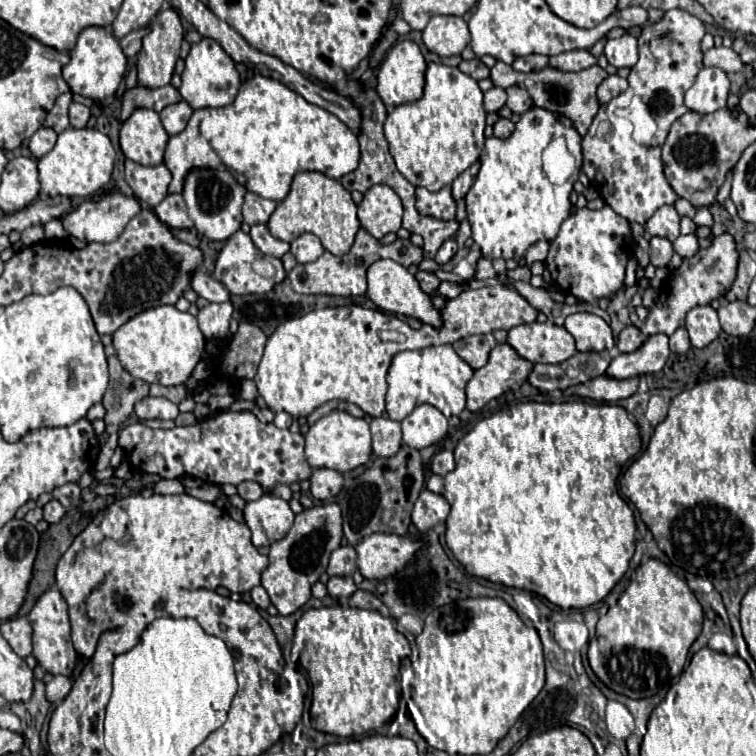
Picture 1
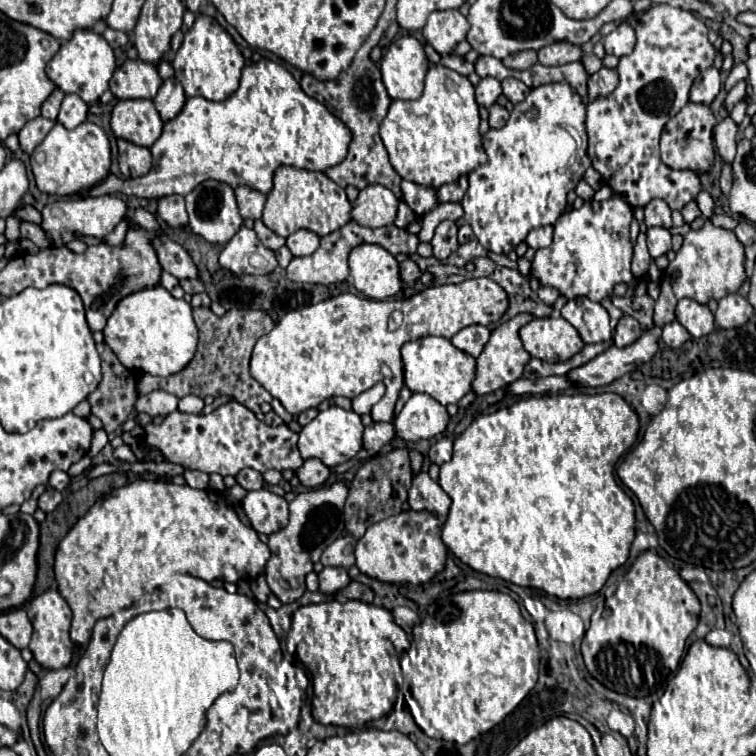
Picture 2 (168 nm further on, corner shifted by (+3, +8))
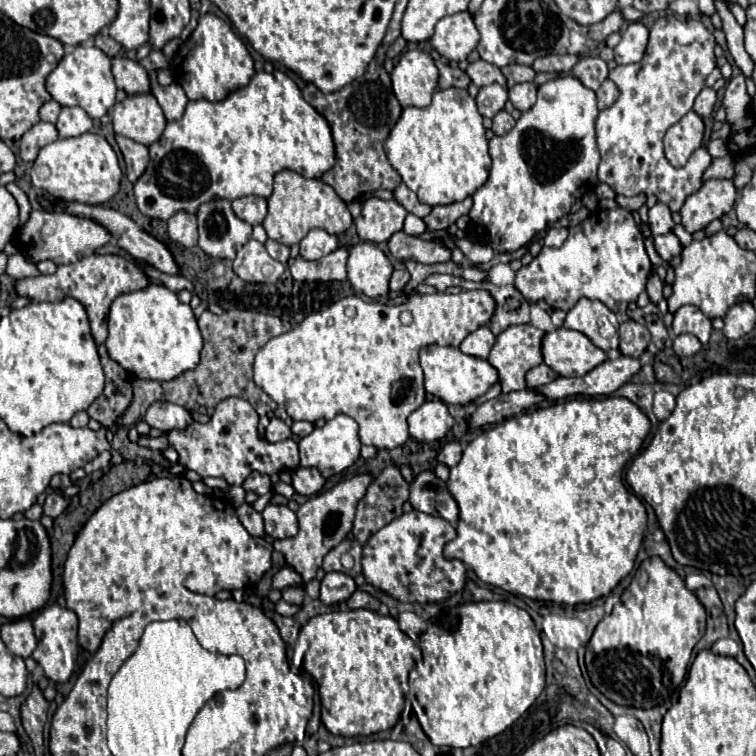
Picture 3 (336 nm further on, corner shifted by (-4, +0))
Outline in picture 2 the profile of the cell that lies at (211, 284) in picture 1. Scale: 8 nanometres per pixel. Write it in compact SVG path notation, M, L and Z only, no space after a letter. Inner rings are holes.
M157 236L155 248L157 248L157 256L159 256L159 262L165 272L171 272L179 280L199 278L197 264L191 260L191 256L187 254L187 250L183 246L169 240L167 236Z

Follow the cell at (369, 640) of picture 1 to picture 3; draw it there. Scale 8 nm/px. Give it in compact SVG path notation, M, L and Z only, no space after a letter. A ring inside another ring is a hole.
M364 608L320 614L308 620L300 629L300 643L294 648L292 664L297 668L302 666L302 670L316 680L321 706L328 712L322 713L321 721L332 734L370 736L388 730L398 722L404 708L402 688L409 688L409 673L420 660L419 646L398 628L398 622L392 616L382 616Z

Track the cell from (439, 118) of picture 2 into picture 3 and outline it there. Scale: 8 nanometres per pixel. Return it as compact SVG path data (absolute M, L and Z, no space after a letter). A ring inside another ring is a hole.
M448 88L448 90L438 90L432 98L432 104L426 108L404 108L384 148L392 168L400 174L402 182L412 192L418 194L420 202L428 206L440 206L440 204L460 202L466 196L472 196L486 182L490 172L490 154L484 132L486 130L482 126L482 116L476 108L474 98L466 90Z

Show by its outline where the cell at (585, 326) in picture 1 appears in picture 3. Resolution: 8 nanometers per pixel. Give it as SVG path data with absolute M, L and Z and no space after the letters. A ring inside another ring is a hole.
M580 298L578 304L568 312L564 328L586 334L598 348L606 352L608 359L613 360L621 355L616 314L610 312L600 300Z

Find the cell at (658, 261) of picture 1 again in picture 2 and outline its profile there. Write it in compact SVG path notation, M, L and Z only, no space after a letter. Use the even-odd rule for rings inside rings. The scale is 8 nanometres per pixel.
M649 228L647 230L647 246L651 258L659 258L671 250L671 232L667 228Z

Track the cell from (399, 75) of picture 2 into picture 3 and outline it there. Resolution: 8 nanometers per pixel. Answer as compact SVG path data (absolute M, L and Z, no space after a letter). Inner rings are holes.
M412 48L400 56L390 78L402 108L408 108L408 106L424 108L430 104L436 92L438 68L430 54L418 48Z

